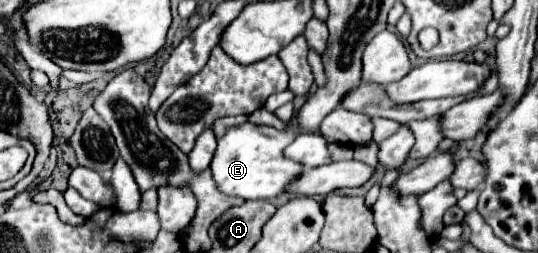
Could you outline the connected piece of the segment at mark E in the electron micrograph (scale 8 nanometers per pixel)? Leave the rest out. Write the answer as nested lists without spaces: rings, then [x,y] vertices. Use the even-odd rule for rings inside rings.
[[[243,123],[231,127],[219,141],[217,151],[211,161],[213,179],[219,187],[219,191],[227,195],[237,195],[243,199],[273,199],[285,193],[287,185],[295,181],[305,167],[301,163],[287,159],[283,149],[295,141],[295,133],[289,133],[289,129],[273,129],[269,125],[253,125]]]

